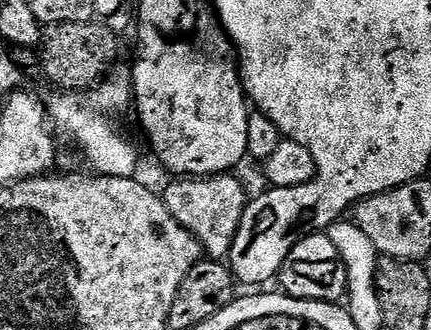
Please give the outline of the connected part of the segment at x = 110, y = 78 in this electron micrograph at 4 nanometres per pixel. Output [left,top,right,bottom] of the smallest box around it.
[49,68,139,178]

